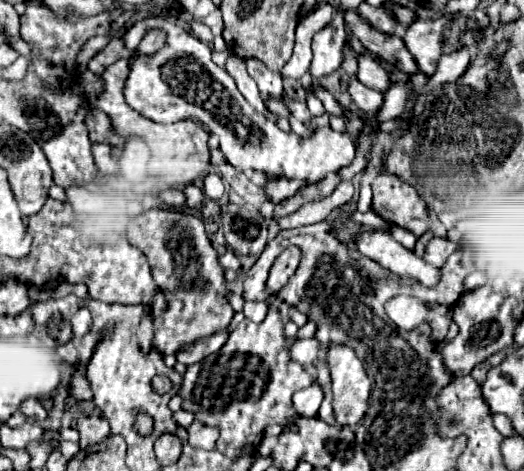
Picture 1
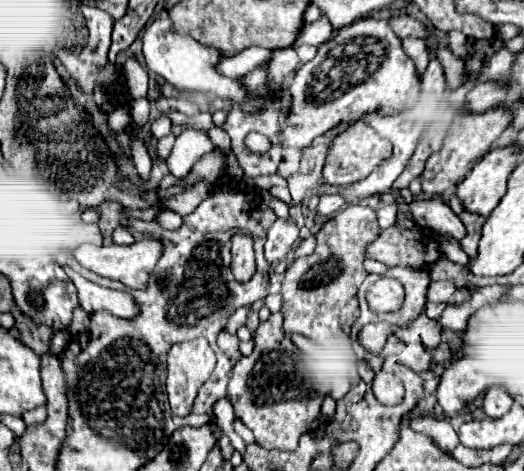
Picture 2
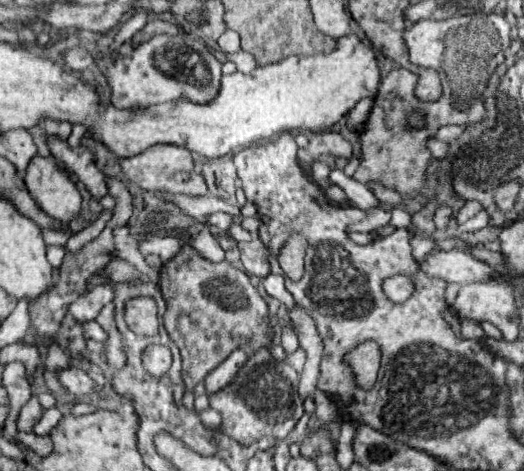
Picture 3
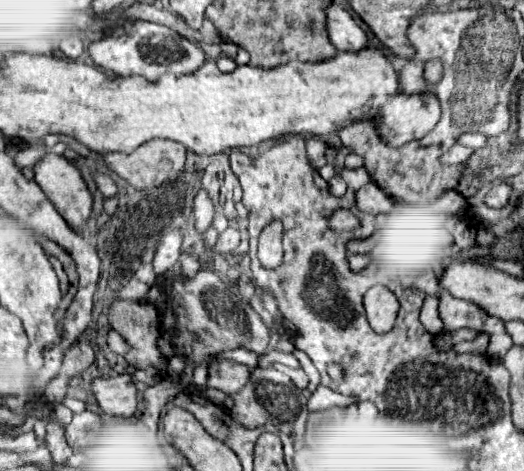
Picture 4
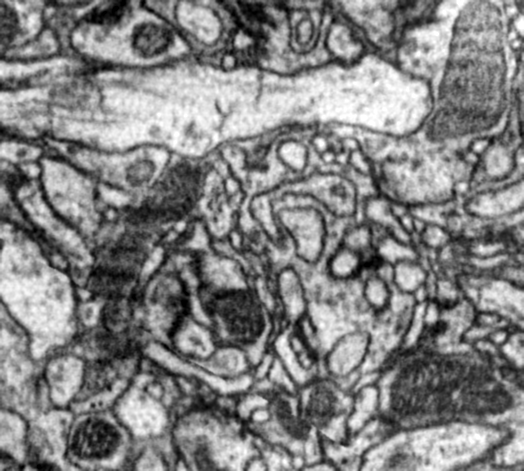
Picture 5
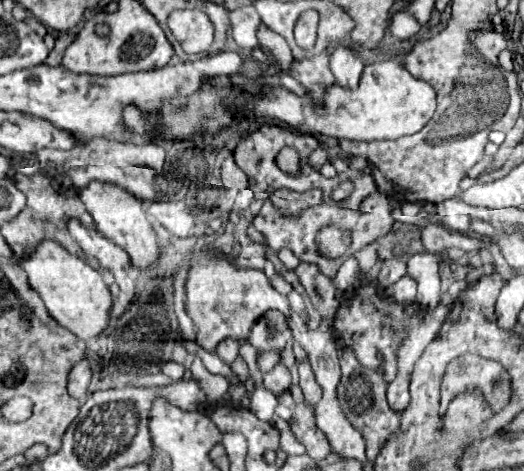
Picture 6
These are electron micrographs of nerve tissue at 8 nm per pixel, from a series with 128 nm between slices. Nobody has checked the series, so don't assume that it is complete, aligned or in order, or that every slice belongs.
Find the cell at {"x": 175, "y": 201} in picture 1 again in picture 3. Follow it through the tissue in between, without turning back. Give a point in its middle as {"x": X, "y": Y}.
{"x": 223, "y": 221}

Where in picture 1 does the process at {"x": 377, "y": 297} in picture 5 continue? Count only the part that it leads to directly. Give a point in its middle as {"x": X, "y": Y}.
{"x": 382, "y": 247}

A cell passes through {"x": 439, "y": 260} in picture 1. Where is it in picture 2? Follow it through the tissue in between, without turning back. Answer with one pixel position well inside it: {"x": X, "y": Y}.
{"x": 87, "y": 233}

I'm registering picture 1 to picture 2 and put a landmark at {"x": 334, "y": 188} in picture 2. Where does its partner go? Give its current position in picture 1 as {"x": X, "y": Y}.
{"x": 198, "y": 189}

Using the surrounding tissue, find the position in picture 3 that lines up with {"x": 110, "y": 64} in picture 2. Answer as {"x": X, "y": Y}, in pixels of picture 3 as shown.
{"x": 410, "y": 80}

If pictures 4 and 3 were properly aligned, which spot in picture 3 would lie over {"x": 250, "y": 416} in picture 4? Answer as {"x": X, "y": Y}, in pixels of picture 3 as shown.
{"x": 251, "y": 427}

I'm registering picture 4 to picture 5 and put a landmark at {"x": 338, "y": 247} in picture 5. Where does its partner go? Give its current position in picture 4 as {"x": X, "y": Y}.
{"x": 338, "y": 266}

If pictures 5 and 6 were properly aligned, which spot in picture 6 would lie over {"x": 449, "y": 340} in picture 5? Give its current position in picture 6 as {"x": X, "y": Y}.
{"x": 473, "y": 340}

